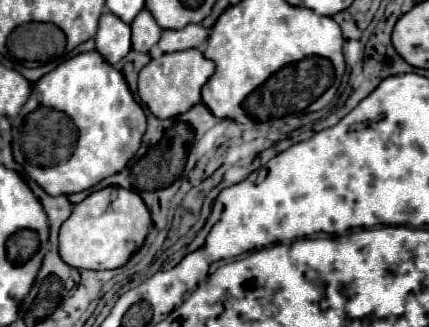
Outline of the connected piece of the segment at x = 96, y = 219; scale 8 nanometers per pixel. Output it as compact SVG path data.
M106 187L74 205L72 215L62 223L60 257L76 269L118 269L142 247L150 227L152 219L148 207L138 193L122 187Z

